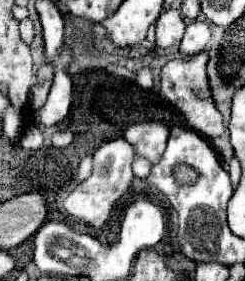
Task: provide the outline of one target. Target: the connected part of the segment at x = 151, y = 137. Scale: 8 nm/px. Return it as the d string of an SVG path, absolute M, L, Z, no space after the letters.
M145 121L135 123L123 131L123 139L135 147L137 157L145 157L151 161L151 165L159 163L165 151L165 143L169 137L169 129L161 123Z

